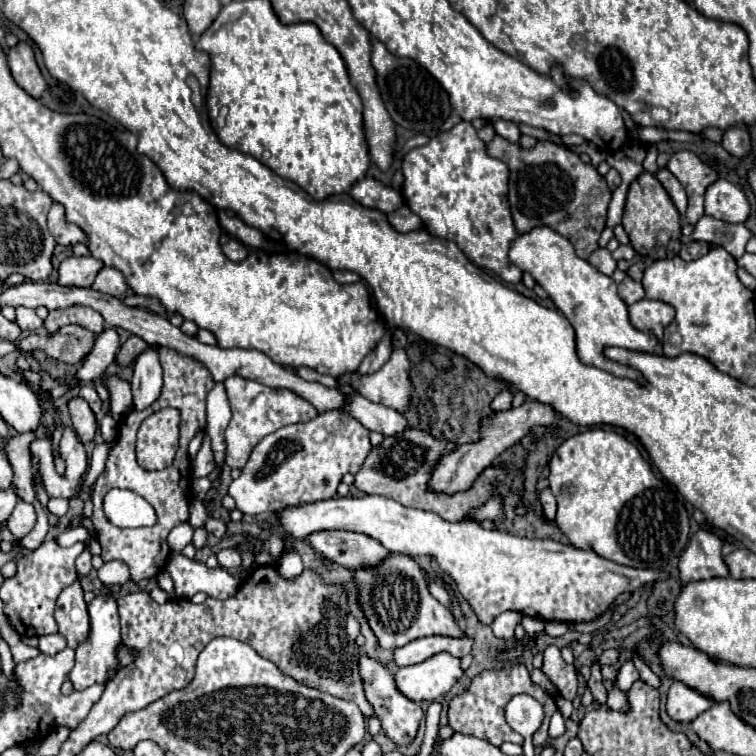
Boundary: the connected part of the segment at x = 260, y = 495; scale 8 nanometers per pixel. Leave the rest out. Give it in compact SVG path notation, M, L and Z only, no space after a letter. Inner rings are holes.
M328 411L308 422L286 425L266 435L252 451L242 475L228 487L228 495L244 515L280 511L292 505L306 505L336 495L344 473L356 473L364 455L372 449L368 429L340 411Z

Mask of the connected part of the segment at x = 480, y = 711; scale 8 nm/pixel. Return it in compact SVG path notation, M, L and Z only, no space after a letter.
M516 663L512 667L504 667L504 669L488 669L488 671L482 671L480 675L476 675L470 683L470 687L452 697L450 703L448 703L448 725L456 731L456 733L464 733L464 735L470 735L470 737L478 737L478 739L484 739L488 743L492 743L494 747L500 747L504 741L510 741L510 743L524 743L522 735L518 735L516 731L512 731L504 719L504 707L506 703L516 697L518 693L526 693L526 695L532 695L536 701L542 703L544 707L544 723L542 727L534 733L534 747L542 747L548 739L548 723L550 723L550 717L552 713L556 711L556 701L552 695L548 695L544 689L540 689L538 685L532 683L530 679L530 673L528 669L522 665L522 663Z

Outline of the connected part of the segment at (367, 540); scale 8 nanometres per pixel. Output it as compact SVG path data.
M316 531L308 535L306 541L324 559L350 571L374 569L390 557L390 551L376 539L352 531Z

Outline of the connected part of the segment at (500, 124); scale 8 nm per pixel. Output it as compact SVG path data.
M488 119L488 123L494 127L494 131L496 131L500 137L504 137L504 139L508 139L508 141L512 141L512 143L518 143L520 131L518 131L518 127L516 127L512 121L504 121L504 119Z

